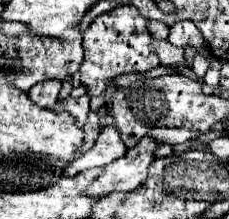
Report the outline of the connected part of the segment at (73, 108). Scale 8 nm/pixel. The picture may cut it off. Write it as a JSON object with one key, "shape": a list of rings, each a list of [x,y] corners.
{"shape":[[[81,96],[81,98],[65,98],[65,100],[59,100],[55,104],[55,110],[57,112],[69,112],[69,114],[75,114],[75,120],[77,120],[77,126],[83,126],[85,120],[87,120],[87,114],[89,114],[89,96]]]}

